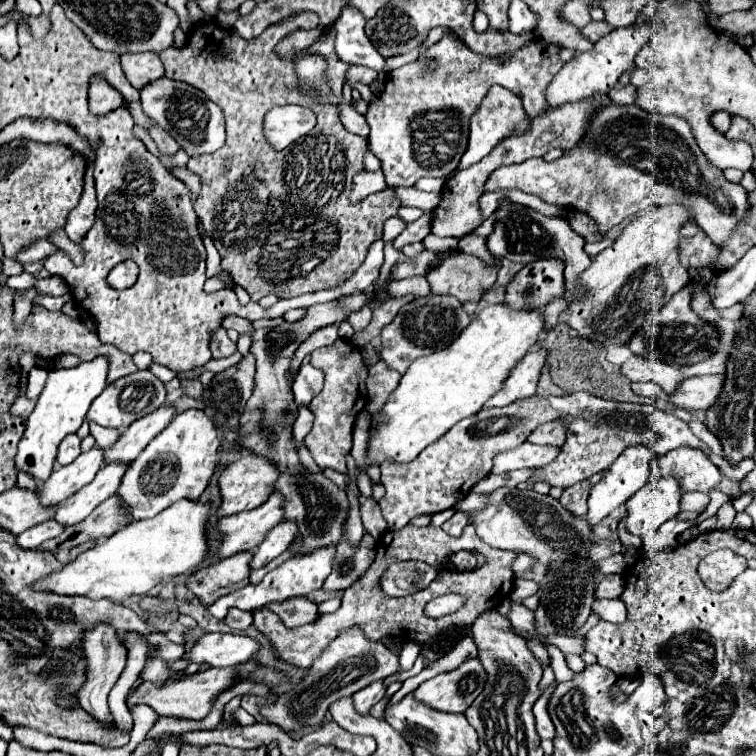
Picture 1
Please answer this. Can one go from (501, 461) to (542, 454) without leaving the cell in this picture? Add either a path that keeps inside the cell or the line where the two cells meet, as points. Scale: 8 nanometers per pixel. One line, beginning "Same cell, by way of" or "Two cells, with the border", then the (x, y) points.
Same cell, by way of (521, 451)

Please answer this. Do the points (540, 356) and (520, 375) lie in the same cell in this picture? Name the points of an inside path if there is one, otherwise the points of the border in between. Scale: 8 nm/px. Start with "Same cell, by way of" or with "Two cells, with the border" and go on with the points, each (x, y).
Same cell, by way of (533, 368)

